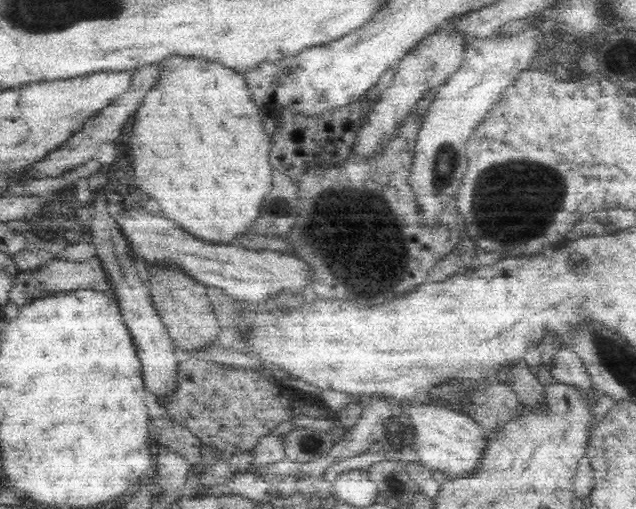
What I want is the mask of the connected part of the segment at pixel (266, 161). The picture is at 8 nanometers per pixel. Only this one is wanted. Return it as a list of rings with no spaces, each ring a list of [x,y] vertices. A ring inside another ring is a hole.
[[[169,58],[165,64],[171,68],[167,78],[147,94],[133,124],[131,150],[137,186],[157,202],[165,218],[177,222],[178,227],[197,241],[242,246],[241,237],[257,232],[254,226],[263,216],[261,206],[273,188],[272,138],[263,129],[255,106],[249,102],[243,78],[237,72],[189,58]]]

